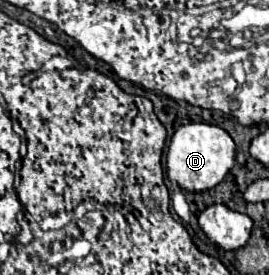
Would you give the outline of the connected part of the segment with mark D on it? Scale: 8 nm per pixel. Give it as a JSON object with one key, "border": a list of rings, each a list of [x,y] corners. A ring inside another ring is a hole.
{"border":[[[211,123],[181,125],[169,143],[167,151],[167,177],[177,181],[185,191],[207,191],[225,179],[235,163],[235,143],[231,135]]]}

